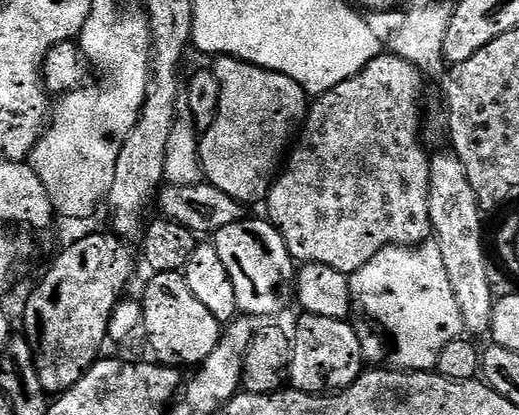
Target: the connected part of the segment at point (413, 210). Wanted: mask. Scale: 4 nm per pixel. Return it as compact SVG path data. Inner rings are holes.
M383 51L360 73L329 92L318 94L310 102L307 120L265 198L266 216L285 239L296 262L324 265L350 275L388 246L418 247L432 236L429 219L431 157L423 150L423 141L419 138L419 100L423 97L423 84L425 78L419 70L394 53Z

